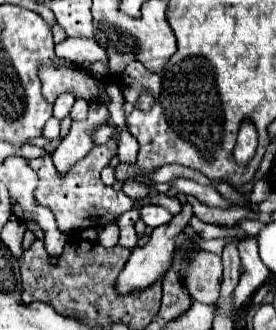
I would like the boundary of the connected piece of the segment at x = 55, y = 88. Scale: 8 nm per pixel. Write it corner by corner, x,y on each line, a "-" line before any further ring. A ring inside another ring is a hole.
48,65
40,67
38,75
42,81
42,95
44,99
48,99
48,103
54,103
60,93
74,93
76,99
84,99
88,103
100,103
98,99
100,85
96,85
92,75
80,67

